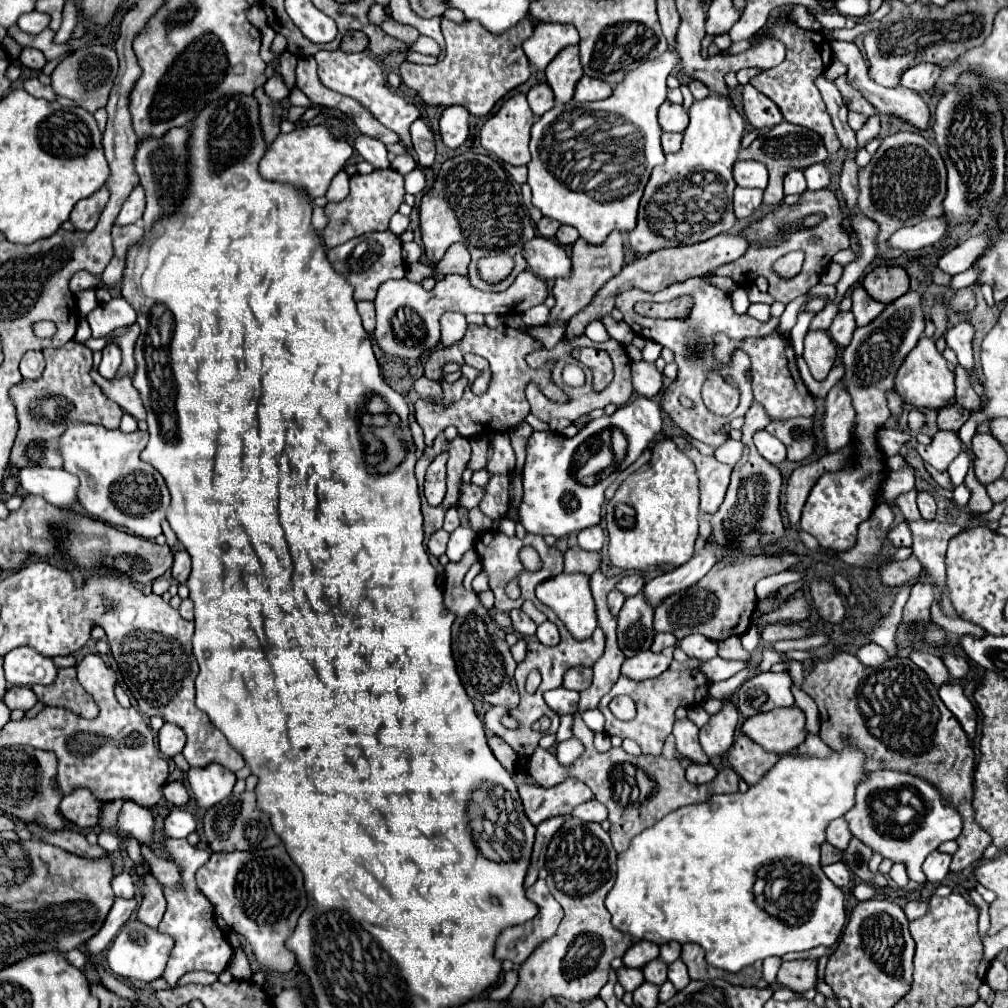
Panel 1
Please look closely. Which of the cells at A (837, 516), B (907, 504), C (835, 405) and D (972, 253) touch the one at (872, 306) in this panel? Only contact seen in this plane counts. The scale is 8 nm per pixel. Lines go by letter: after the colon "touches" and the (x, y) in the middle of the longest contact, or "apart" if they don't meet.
A: touches (874, 318)
B: apart
C: apart
D: apart

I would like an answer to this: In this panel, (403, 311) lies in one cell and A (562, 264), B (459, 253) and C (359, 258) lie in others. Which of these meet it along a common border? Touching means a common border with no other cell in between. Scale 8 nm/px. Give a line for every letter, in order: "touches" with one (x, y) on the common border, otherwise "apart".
A: touches (536, 274)
B: touches (455, 273)
C: touches (384, 282)

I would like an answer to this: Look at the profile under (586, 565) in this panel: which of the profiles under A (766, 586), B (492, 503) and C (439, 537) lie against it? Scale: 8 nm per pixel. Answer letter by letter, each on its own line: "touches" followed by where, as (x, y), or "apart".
A: apart
B: apart
C: apart

